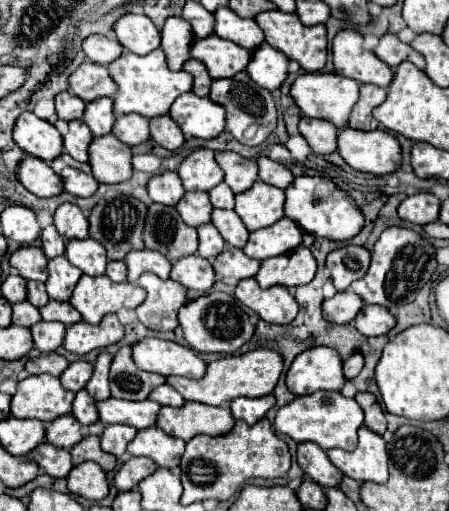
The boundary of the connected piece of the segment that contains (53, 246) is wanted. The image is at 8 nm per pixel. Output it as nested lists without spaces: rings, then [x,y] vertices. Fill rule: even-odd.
[[[50,224],[42,230],[40,234],[42,238],[42,250],[48,258],[56,258],[56,256],[62,256],[64,250],[66,250],[66,240],[56,232],[56,228]]]

